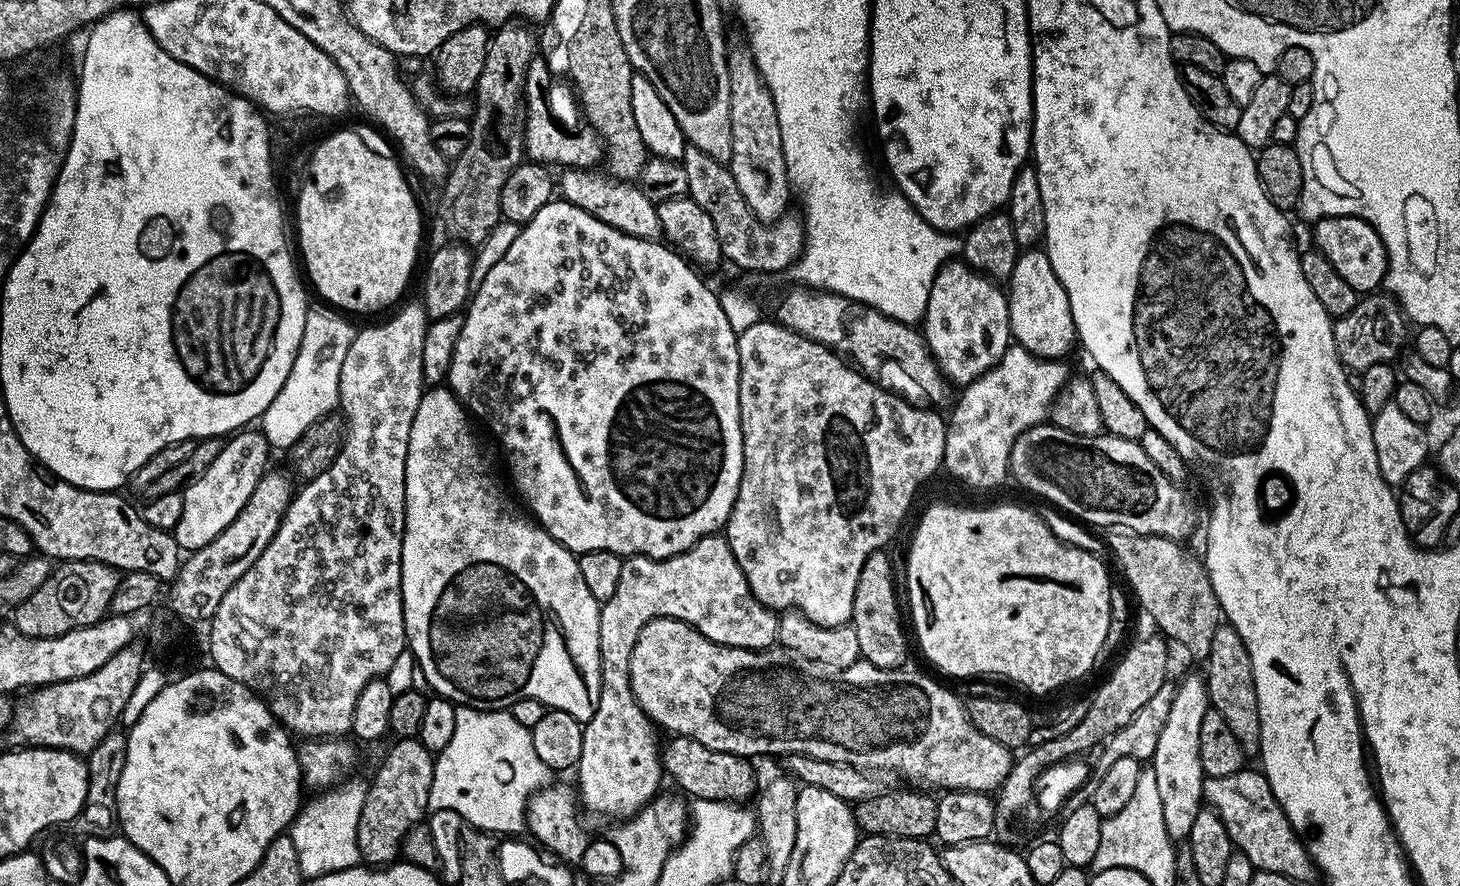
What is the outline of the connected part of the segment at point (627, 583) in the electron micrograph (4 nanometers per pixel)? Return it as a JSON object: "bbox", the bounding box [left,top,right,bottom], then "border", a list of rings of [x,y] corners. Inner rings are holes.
{"bbox":[574,534,778,822],"border":[[[724,534],[704,536],[686,551],[674,554],[665,560],[652,560],[648,556],[629,556],[624,560],[622,575],[618,578],[618,590],[600,606],[598,622],[598,642],[600,643],[600,693],[598,710],[594,718],[584,724],[582,734],[582,754],[574,769],[580,779],[578,800],[583,811],[597,812],[609,816],[609,821],[621,822],[636,816],[652,800],[655,800],[662,780],[662,744],[656,741],[657,725],[638,706],[632,693],[628,667],[630,654],[642,626],[659,616],[669,616],[675,620],[694,626],[706,638],[727,648],[771,648],[777,643],[776,625],[778,616],[773,609],[767,608],[750,590],[742,566],[734,558]]]}

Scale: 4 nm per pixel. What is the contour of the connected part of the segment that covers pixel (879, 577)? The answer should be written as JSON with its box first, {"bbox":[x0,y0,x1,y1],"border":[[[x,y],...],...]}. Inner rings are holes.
{"bbox":[851,550,909,668],"border":[[[881,550],[870,554],[870,558],[866,558],[866,562],[862,566],[862,574],[858,574],[858,590],[854,590],[854,610],[852,611],[851,627],[855,628],[858,634],[858,646],[860,647],[860,655],[863,659],[869,660],[874,666],[879,668],[902,668],[909,662],[908,660],[908,640],[904,637],[904,624],[900,621],[900,608],[902,612],[902,604],[896,601],[896,580],[892,577],[892,560],[887,556],[887,551]]]}

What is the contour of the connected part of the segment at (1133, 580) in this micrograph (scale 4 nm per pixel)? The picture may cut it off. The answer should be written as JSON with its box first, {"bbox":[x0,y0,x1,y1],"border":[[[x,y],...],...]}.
{"bbox":[1108,530,1222,661],"border":[[[1124,530],[1111,533],[1108,544],[1128,579],[1131,595],[1169,641],[1181,644],[1194,659],[1207,661],[1214,630],[1222,623],[1220,603],[1212,589],[1208,569],[1184,550],[1183,543],[1165,536],[1138,536]]]}

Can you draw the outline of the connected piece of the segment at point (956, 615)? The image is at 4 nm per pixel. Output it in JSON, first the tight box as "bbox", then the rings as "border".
{"bbox":[906,504,1114,692],"border":[[[932,504],[932,505],[930,505],[930,506],[929,506],[929,508],[928,508],[928,509],[926,509],[926,510],[925,510],[925,512],[924,512],[924,513],[922,513],[922,514],[921,514],[921,516],[920,516],[920,525],[918,525],[918,526],[917,526],[917,528],[916,528],[916,533],[914,533],[914,534],[913,534],[913,536],[912,536],[912,549],[910,549],[910,550],[909,550],[909,552],[908,552],[908,604],[907,604],[907,600],[906,600],[906,608],[907,608],[907,611],[908,611],[908,608],[909,608],[909,610],[910,610],[910,611],[912,611],[912,624],[913,624],[913,626],[914,626],[914,627],[916,627],[916,640],[917,640],[917,642],[918,642],[918,643],[920,643],[920,648],[921,648],[921,650],[922,650],[922,651],[924,651],[924,656],[925,656],[925,658],[926,658],[926,659],[928,659],[928,660],[929,660],[929,662],[930,662],[930,663],[932,663],[932,664],[933,664],[933,666],[934,666],[934,667],[936,667],[936,668],[941,668],[941,670],[942,670],[942,671],[944,671],[944,672],[945,672],[945,674],[946,674],[946,675],[948,675],[948,676],[1005,676],[1005,678],[1006,678],[1006,679],[1008,679],[1008,680],[1013,680],[1013,682],[1014,682],[1014,683],[1016,683],[1016,684],[1021,684],[1021,686],[1022,686],[1022,687],[1024,687],[1024,688],[1029,688],[1029,690],[1030,690],[1030,691],[1032,691],[1032,692],[1052,692],[1052,691],[1054,691],[1054,690],[1055,690],[1055,688],[1060,688],[1060,687],[1062,687],[1062,686],[1063,686],[1063,684],[1068,684],[1068,683],[1070,683],[1070,682],[1071,682],[1071,680],[1080,680],[1080,679],[1082,679],[1082,678],[1083,678],[1083,676],[1084,676],[1084,675],[1086,675],[1086,674],[1087,674],[1087,672],[1088,672],[1088,671],[1090,671],[1090,670],[1091,670],[1091,668],[1092,668],[1092,667],[1094,667],[1094,666],[1095,666],[1095,664],[1096,664],[1096,659],[1098,659],[1098,658],[1099,658],[1099,656],[1100,656],[1100,652],[1101,652],[1101,653],[1103,653],[1103,652],[1104,652],[1104,651],[1105,651],[1105,646],[1104,646],[1104,643],[1105,643],[1105,642],[1106,642],[1106,634],[1107,634],[1107,633],[1108,633],[1108,631],[1109,631],[1109,630],[1110,630],[1110,590],[1111,590],[1111,589],[1112,589],[1112,587],[1114,587],[1114,584],[1113,584],[1113,581],[1108,581],[1108,568],[1107,568],[1107,566],[1106,566],[1106,565],[1104,565],[1104,564],[1103,564],[1103,562],[1102,562],[1102,561],[1100,561],[1100,560],[1099,560],[1099,558],[1098,558],[1098,557],[1096,557],[1096,556],[1095,556],[1095,554],[1094,554],[1094,553],[1092,553],[1092,552],[1087,552],[1087,550],[1086,550],[1086,549],[1084,549],[1084,548],[1075,548],[1075,546],[1074,546],[1074,545],[1072,545],[1072,544],[1063,544],[1063,542],[1062,542],[1062,541],[1060,541],[1060,540],[1059,540],[1059,538],[1058,538],[1058,537],[1056,537],[1056,536],[1055,536],[1055,534],[1054,534],[1054,533],[1052,533],[1052,532],[1051,532],[1051,530],[1050,530],[1050,529],[1048,529],[1048,528],[1047,528],[1047,526],[1046,526],[1046,525],[1044,525],[1044,524],[1043,524],[1043,522],[1042,522],[1042,521],[1040,521],[1040,520],[1039,520],[1039,518],[1038,518],[1038,517],[1036,517],[1036,516],[1035,516],[1035,514],[1034,514],[1034,513],[1032,513],[1032,512],[1031,512],[1031,510],[1030,510],[1030,509],[1028,509],[1028,508],[1019,508],[1019,506],[1018,506],[1018,505],[1016,505],[1016,504],[996,504],[996,505],[994,505],[994,506],[993,506],[993,508],[959,508],[959,506],[958,506],[958,505],[956,505],[956,504]]]}

